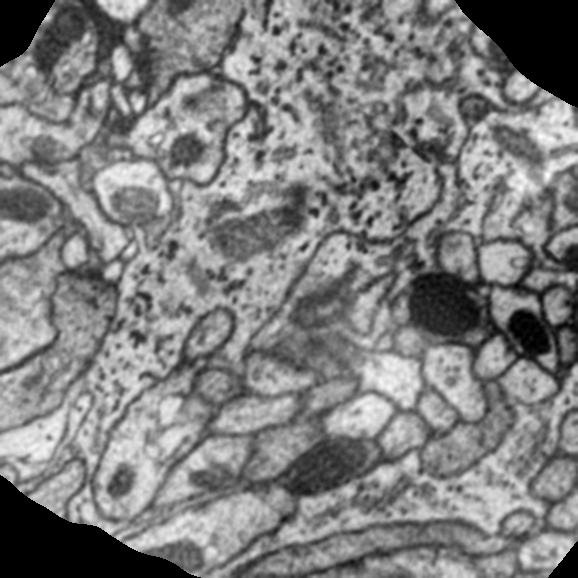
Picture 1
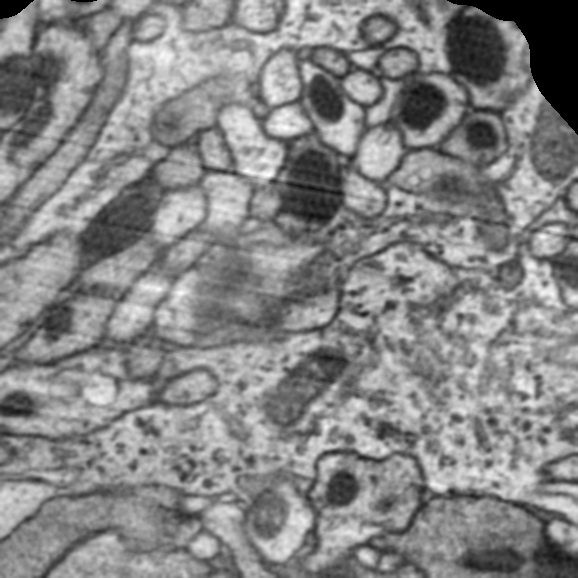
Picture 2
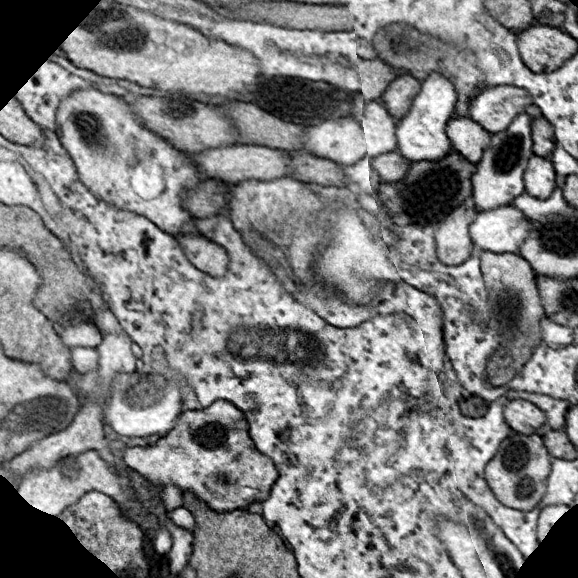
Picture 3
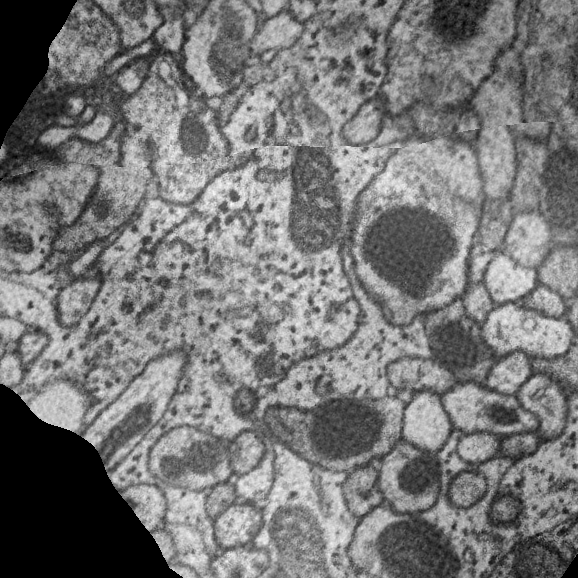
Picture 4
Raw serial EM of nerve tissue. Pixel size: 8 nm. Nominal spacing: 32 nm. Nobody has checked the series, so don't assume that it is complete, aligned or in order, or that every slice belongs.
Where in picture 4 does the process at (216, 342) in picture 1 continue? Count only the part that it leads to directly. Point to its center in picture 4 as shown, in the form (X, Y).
(363, 127)

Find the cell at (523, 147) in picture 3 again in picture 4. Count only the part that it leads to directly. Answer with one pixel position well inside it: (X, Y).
(472, 407)

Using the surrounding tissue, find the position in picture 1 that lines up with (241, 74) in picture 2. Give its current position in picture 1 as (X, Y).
(518, 419)

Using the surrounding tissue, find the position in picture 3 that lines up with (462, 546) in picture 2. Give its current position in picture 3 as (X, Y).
(237, 566)

